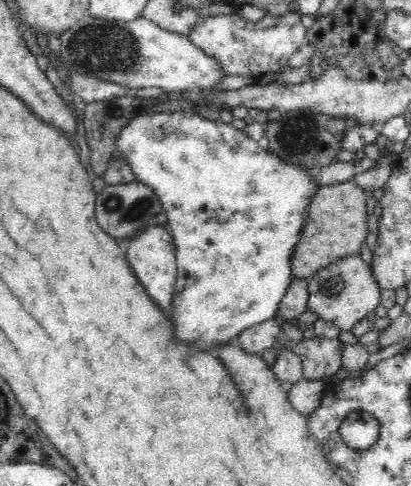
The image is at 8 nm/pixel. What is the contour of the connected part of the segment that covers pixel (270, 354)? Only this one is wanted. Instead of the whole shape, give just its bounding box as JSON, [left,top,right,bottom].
[260,334,345,382]

